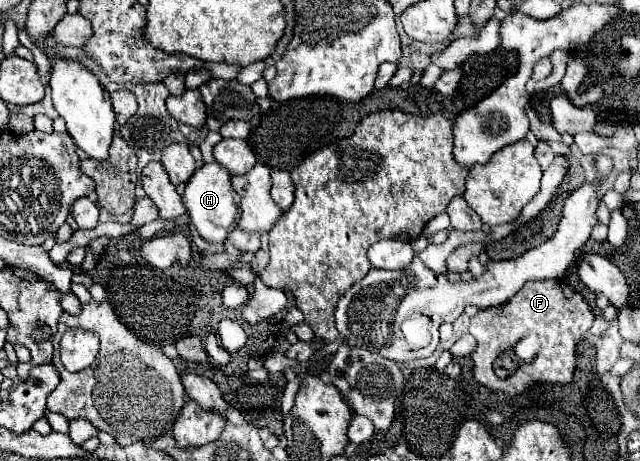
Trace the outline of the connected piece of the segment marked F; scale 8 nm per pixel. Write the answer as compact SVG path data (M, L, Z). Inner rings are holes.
M562 280L528 282L504 306L478 310L478 314L472 316L470 334L476 338L476 350L472 352L476 382L512 396L522 394L534 382L570 384L576 368L576 344L588 332L592 320L594 312L584 296ZM508 348L518 354L520 364L512 376L498 378L492 370L492 362Z

